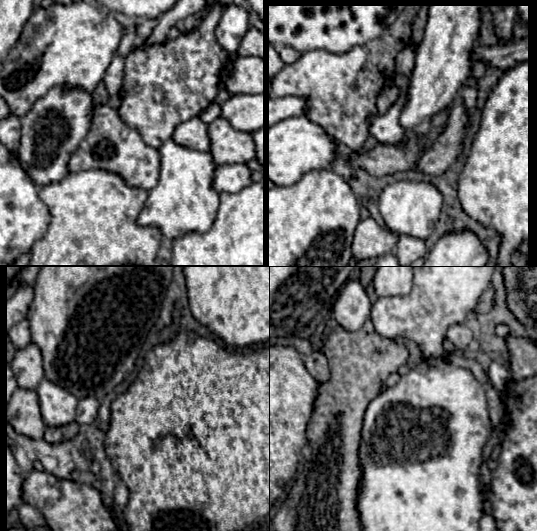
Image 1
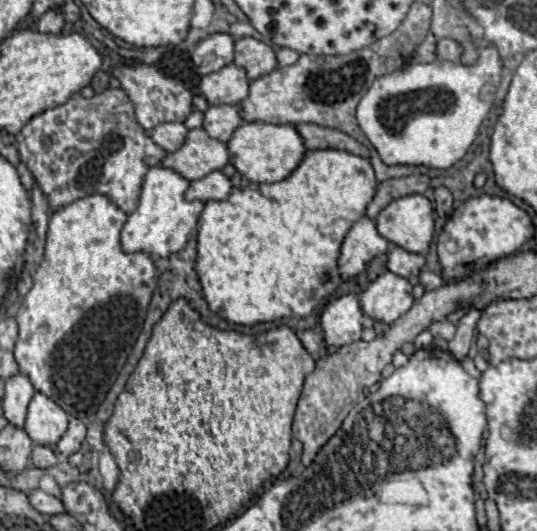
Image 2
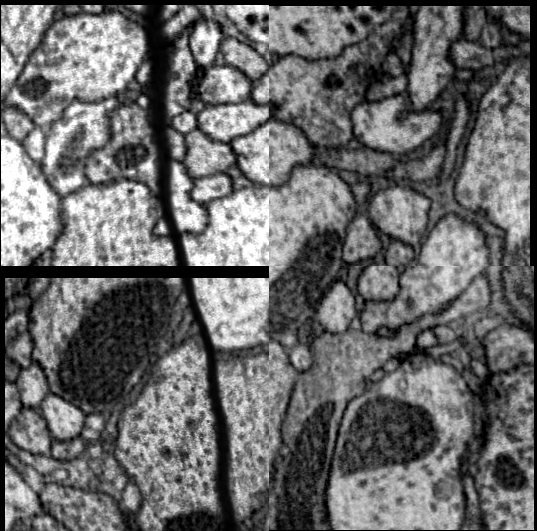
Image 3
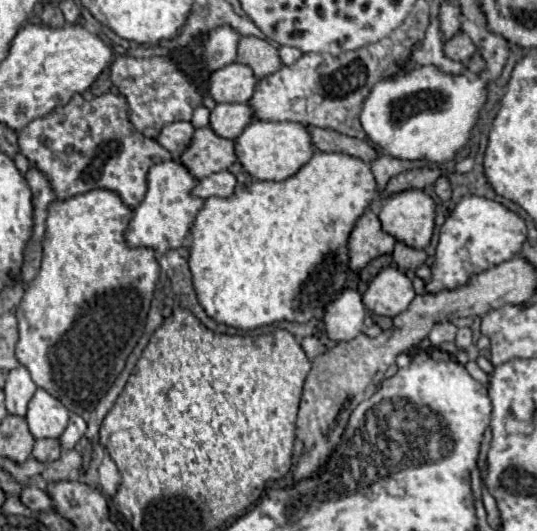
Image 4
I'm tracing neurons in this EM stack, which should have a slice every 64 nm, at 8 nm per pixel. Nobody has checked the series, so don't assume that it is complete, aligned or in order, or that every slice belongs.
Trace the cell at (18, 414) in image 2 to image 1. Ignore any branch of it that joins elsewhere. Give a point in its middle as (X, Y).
(29, 368)

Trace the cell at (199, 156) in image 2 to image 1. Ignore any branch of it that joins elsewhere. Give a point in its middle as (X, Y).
(228, 147)

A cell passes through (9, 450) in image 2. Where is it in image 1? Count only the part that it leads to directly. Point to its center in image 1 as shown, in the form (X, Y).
(24, 413)

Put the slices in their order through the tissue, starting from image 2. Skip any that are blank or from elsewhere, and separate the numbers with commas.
2, 4, 3, 1

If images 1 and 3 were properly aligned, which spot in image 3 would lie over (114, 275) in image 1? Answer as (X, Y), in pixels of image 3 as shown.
(123, 285)

